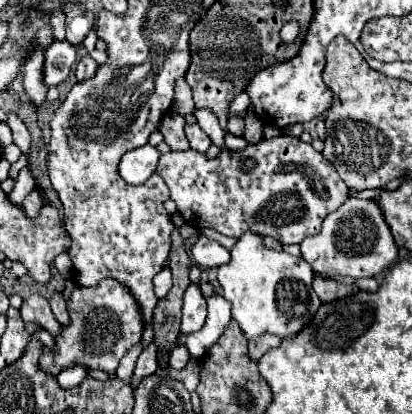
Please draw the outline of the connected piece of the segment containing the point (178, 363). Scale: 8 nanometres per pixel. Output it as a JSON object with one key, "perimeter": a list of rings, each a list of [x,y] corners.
{"perimeter":[[[178,345],[178,347],[174,347],[172,349],[172,353],[170,353],[170,367],[172,369],[184,369],[184,365],[190,361],[190,353],[188,353],[188,349],[184,347],[184,345]]]}

